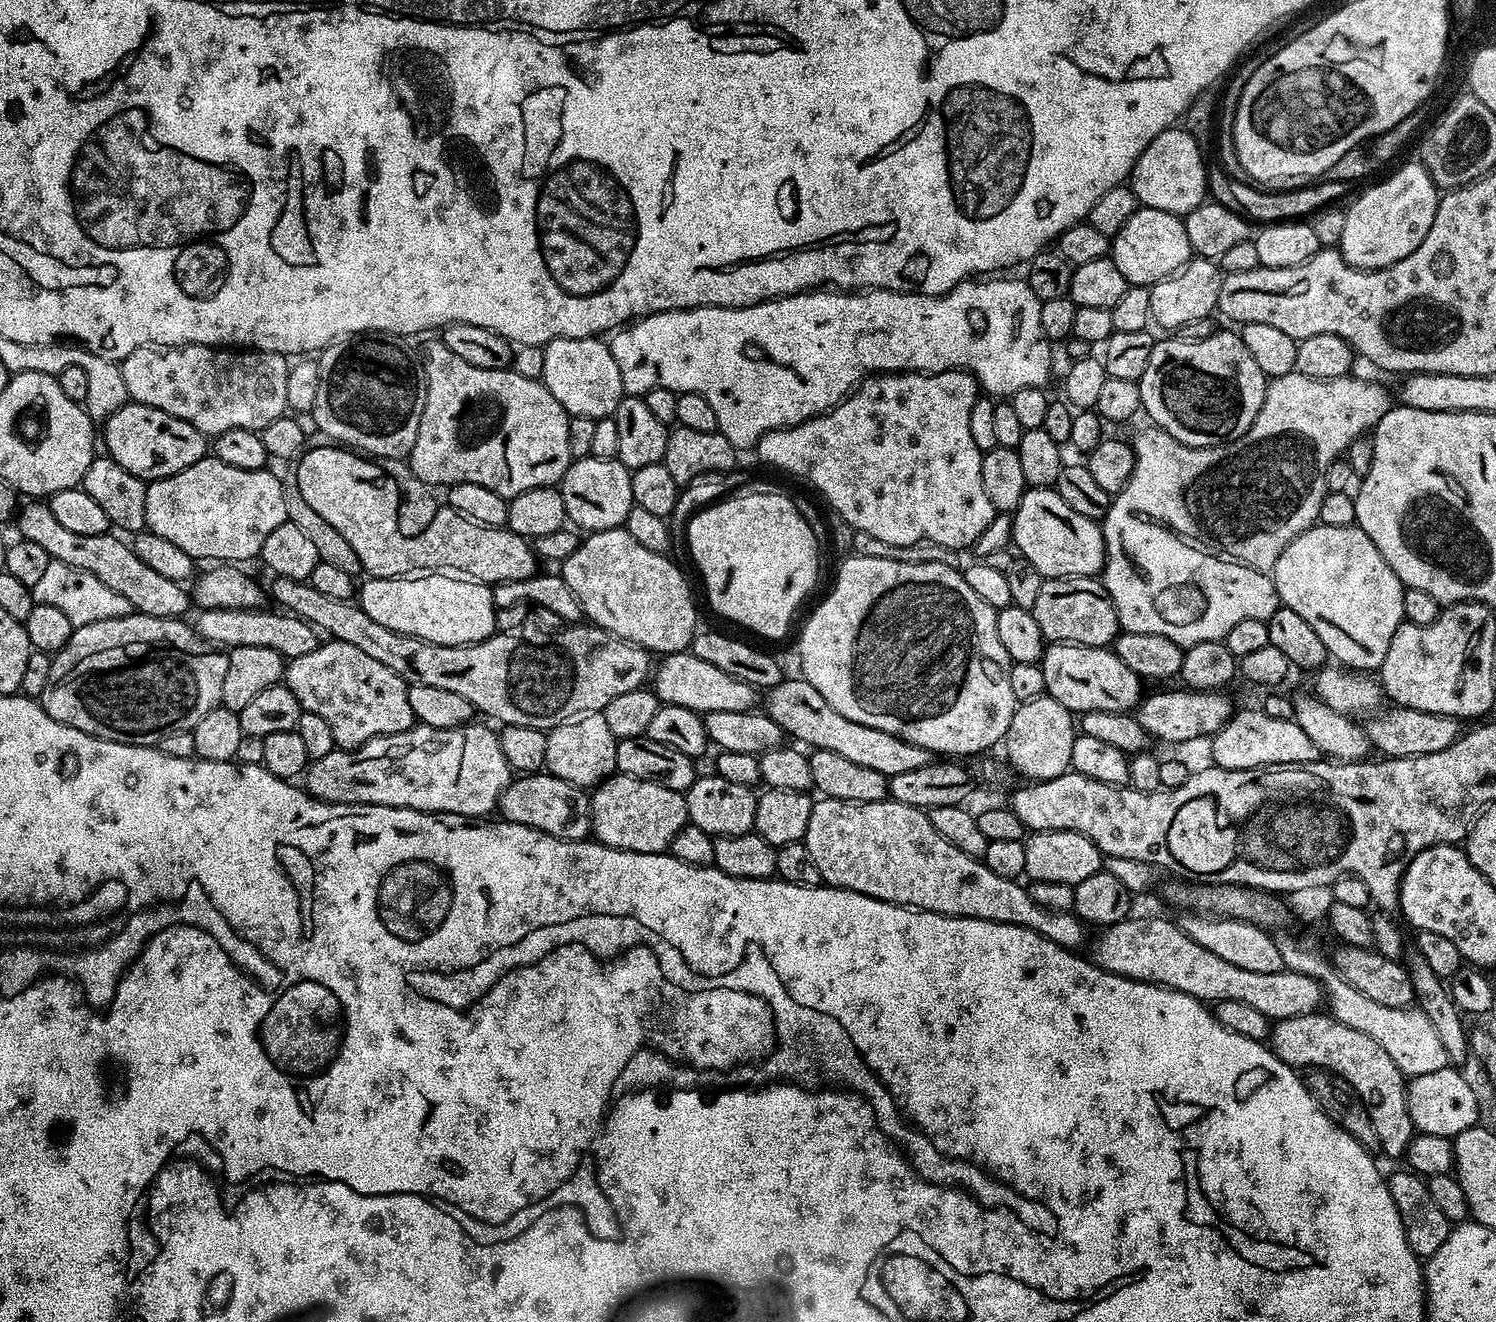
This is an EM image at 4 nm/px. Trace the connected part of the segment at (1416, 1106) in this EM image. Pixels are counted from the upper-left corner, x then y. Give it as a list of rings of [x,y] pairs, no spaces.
[[[1447,1066],[1430,1074],[1418,1074],[1407,1081],[1408,1113],[1416,1132],[1455,1138],[1462,1130],[1477,1127],[1480,1100],[1472,1084],[1455,1067]]]

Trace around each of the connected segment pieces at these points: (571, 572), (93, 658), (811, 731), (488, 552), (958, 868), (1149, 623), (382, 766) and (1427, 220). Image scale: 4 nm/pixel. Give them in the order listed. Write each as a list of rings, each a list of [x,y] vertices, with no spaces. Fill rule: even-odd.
[[[621,526],[585,535],[583,539],[579,541],[577,549],[559,565],[558,574],[566,582],[566,586],[570,586],[570,590],[574,590],[574,598],[578,598],[585,617],[587,617],[591,623],[595,624],[596,627],[604,628],[618,639],[629,640],[631,644],[636,644],[639,648],[646,648],[653,654],[683,652],[691,645],[692,637],[695,636],[698,631],[698,625],[696,625],[696,604],[692,601],[692,588],[688,585],[687,578],[680,573],[679,566],[676,565],[674,561],[667,560],[668,558],[663,552],[646,550],[646,546],[641,546],[635,538],[630,538],[628,531]]]
[[[133,614],[122,618],[110,618],[106,622],[90,622],[81,628],[73,627],[70,642],[66,642],[66,646],[62,646],[62,650],[52,656],[50,678],[46,678],[46,690],[42,690],[42,694],[38,698],[40,707],[46,710],[46,714],[50,714],[50,718],[54,718],[54,722],[74,726],[74,730],[82,730],[86,734],[110,742],[156,746],[159,745],[162,738],[166,738],[166,734],[191,732],[195,724],[202,722],[202,718],[206,718],[206,714],[210,714],[210,710],[220,704],[222,681],[226,678],[228,652],[209,640],[202,639],[191,623],[183,624],[184,622],[180,618]]]
[[[785,678],[778,686],[767,689],[768,705],[766,711],[778,726],[782,726],[785,737],[792,736],[801,745],[809,744],[809,749],[834,750],[834,754],[842,754],[842,758],[850,758],[850,762],[858,762],[858,766],[867,766],[869,770],[878,770],[878,774],[891,778],[894,774],[902,774],[909,770],[922,770],[922,766],[933,763],[933,753],[922,746],[914,746],[894,734],[886,734],[886,730],[874,730],[874,726],[862,726],[862,722],[850,722],[846,714],[838,714],[814,686],[803,678],[791,680]]]
[[[344,446],[328,447],[332,448],[309,447],[295,461],[298,490],[302,490],[302,504],[309,513],[318,514],[326,523],[334,526],[334,530],[338,530],[338,534],[342,534],[346,542],[350,542],[354,554],[358,554],[361,569],[365,573],[368,571],[369,577],[404,578],[409,574],[423,573],[425,570],[451,570],[461,577],[495,586],[507,580],[525,580],[537,575],[538,557],[533,545],[506,526],[494,528],[494,514],[508,514],[508,500],[494,494],[494,490],[486,490],[486,486],[473,484],[451,485],[447,492],[448,504],[453,509],[437,507],[434,522],[430,522],[424,533],[415,536],[413,540],[400,540],[400,536],[396,536],[396,488],[392,488],[392,480],[384,480],[384,476],[380,476],[376,468],[360,464],[360,454],[355,451]]]
[[[820,798],[810,810],[810,826],[806,826],[803,841],[814,866],[822,874],[824,884],[833,888],[848,888],[858,894],[872,896],[891,904],[902,904],[926,912],[941,912],[943,916],[969,916],[999,924],[1013,924],[1034,930],[1058,946],[1069,950],[1080,950],[1084,944],[1086,925],[1072,912],[1051,912],[1039,908],[1030,898],[1027,887],[1015,880],[1007,880],[984,865],[983,859],[958,850],[930,822],[927,811],[903,804],[894,799],[878,802],[846,802]]]
[[[1298,371],[1287,372],[1284,376],[1275,377],[1269,383],[1268,393],[1264,396],[1262,410],[1258,418],[1250,426],[1246,434],[1236,440],[1230,440],[1223,444],[1215,444],[1209,448],[1191,448],[1185,444],[1179,444],[1169,432],[1163,432],[1161,428],[1153,427],[1148,440],[1135,441],[1136,465],[1134,474],[1126,482],[1126,486],[1120,492],[1115,493],[1113,502],[1105,514],[1102,527],[1104,530],[1104,546],[1106,549],[1106,563],[1102,569],[1102,583],[1104,590],[1116,607],[1116,613],[1120,619],[1120,627],[1126,632],[1141,632],[1142,634],[1158,634],[1171,640],[1175,640],[1181,646],[1191,646],[1198,642],[1210,642],[1211,640],[1223,640],[1238,622],[1247,620],[1263,620],[1267,622],[1281,607],[1280,596],[1272,581],[1270,570],[1278,562],[1282,550],[1298,534],[1313,527],[1320,515],[1321,503],[1327,495],[1325,486],[1326,470],[1341,455],[1340,452],[1359,432],[1371,429],[1388,412],[1390,401],[1388,392],[1380,384],[1372,380],[1352,380],[1351,375],[1340,377],[1338,380],[1315,380],[1304,376]]]
[[[469,722],[463,724],[460,728],[431,728],[425,724],[417,723],[415,726],[407,728],[404,732],[390,734],[389,736],[379,736],[370,742],[366,742],[360,748],[351,750],[337,750],[326,754],[326,758],[318,758],[309,763],[303,777],[302,784],[309,796],[316,800],[324,800],[328,804],[377,804],[378,806],[394,806],[395,808],[409,808],[419,812],[453,812],[459,816],[469,818],[484,818],[487,812],[495,813],[497,811],[500,795],[506,790],[506,786],[511,784],[514,779],[514,773],[511,766],[506,762],[506,754],[502,754],[499,735],[495,731],[491,732],[487,728],[489,725],[476,724]]]
[[[1419,162],[1402,165],[1393,176],[1366,189],[1352,205],[1347,205],[1346,227],[1342,229],[1338,245],[1341,256],[1350,266],[1369,270],[1402,262],[1402,258],[1414,254],[1414,250],[1422,246],[1422,238],[1430,234],[1439,205],[1436,183],[1424,165]]]

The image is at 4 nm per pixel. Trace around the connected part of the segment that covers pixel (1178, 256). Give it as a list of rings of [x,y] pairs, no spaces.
[[[1137,207],[1136,212],[1130,214],[1130,222],[1126,222],[1126,226],[1122,226],[1122,230],[1118,230],[1118,234],[1110,240],[1110,259],[1114,262],[1114,266],[1118,266],[1118,270],[1122,270],[1122,278],[1126,278],[1132,286],[1157,284],[1158,281],[1179,272],[1189,260],[1193,259],[1193,256],[1190,238],[1186,238],[1183,219],[1166,210]]]

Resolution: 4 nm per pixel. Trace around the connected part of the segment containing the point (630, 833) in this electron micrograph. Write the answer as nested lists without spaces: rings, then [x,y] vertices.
[[[613,774],[591,789],[591,835],[608,848],[638,854],[667,853],[678,830],[689,823],[684,798],[685,793],[666,790],[666,786],[658,786],[658,782]]]

